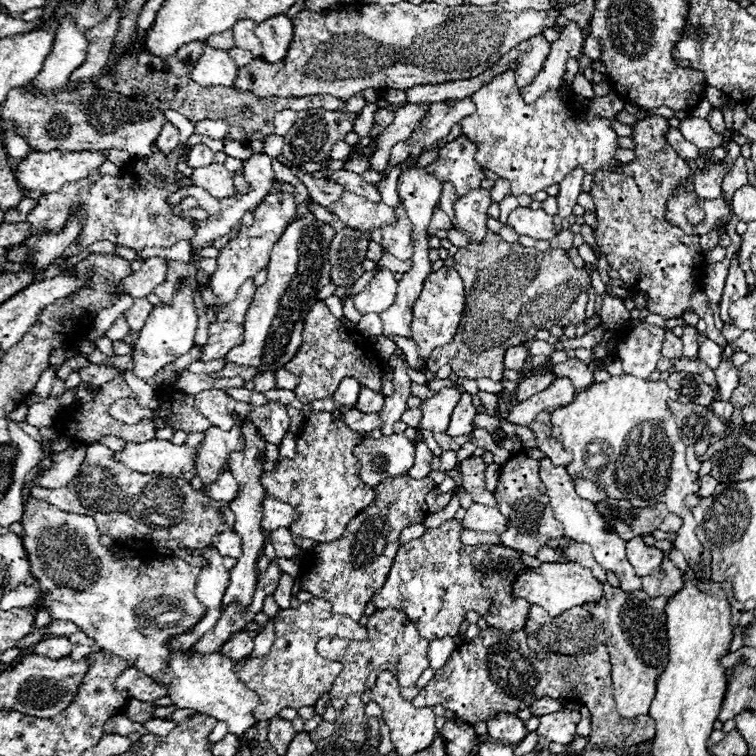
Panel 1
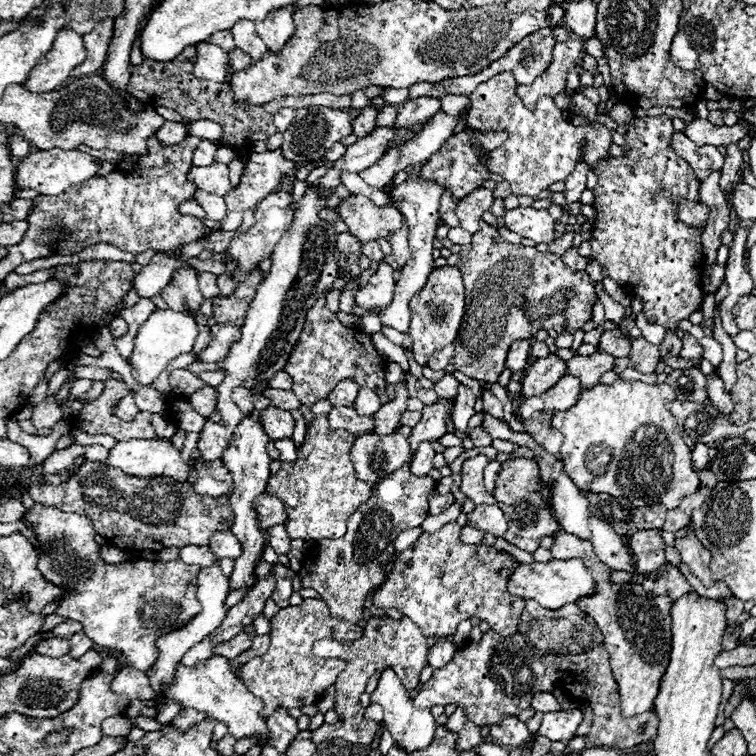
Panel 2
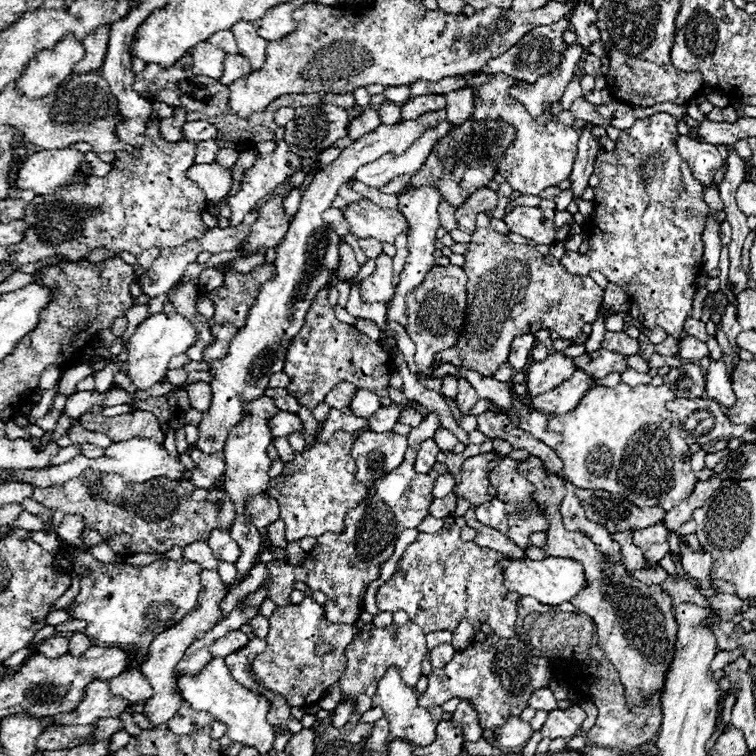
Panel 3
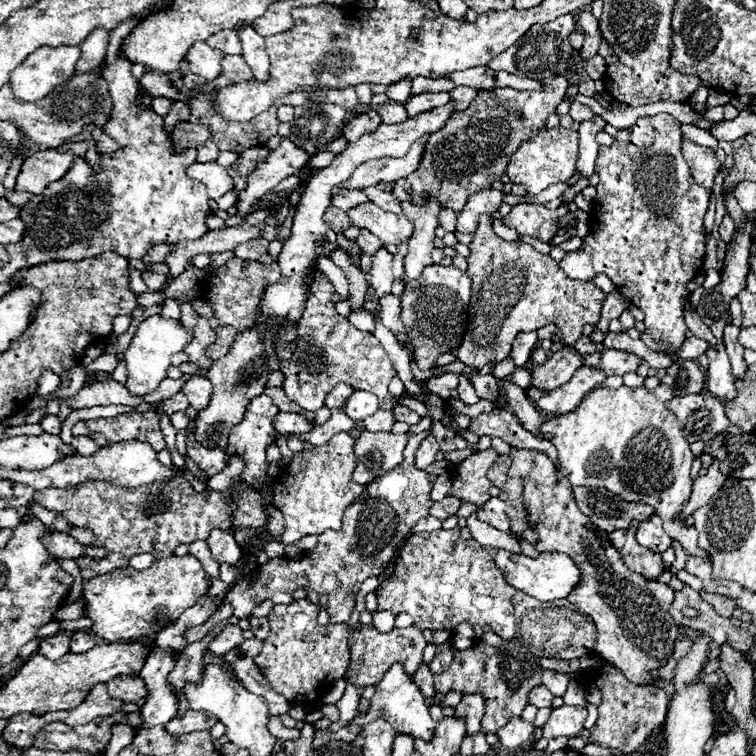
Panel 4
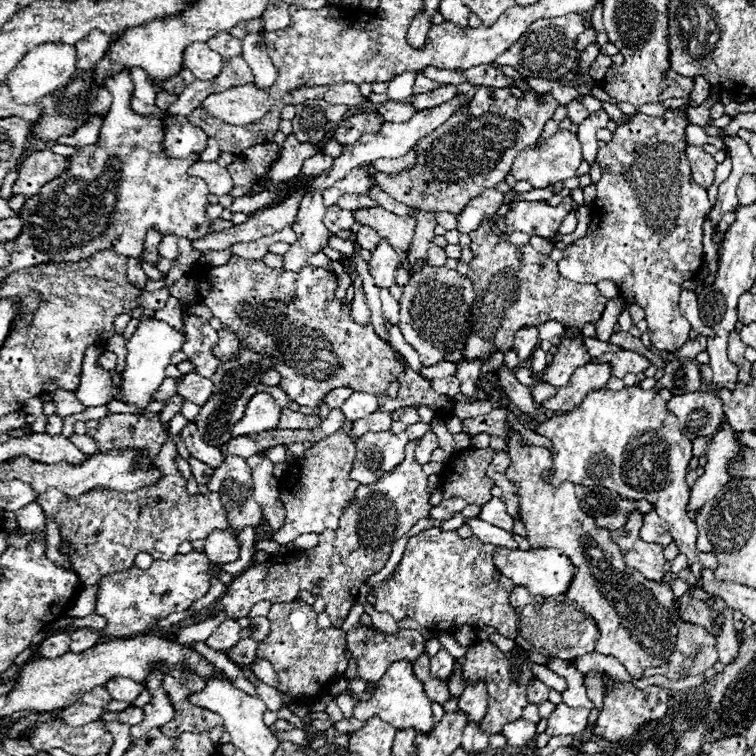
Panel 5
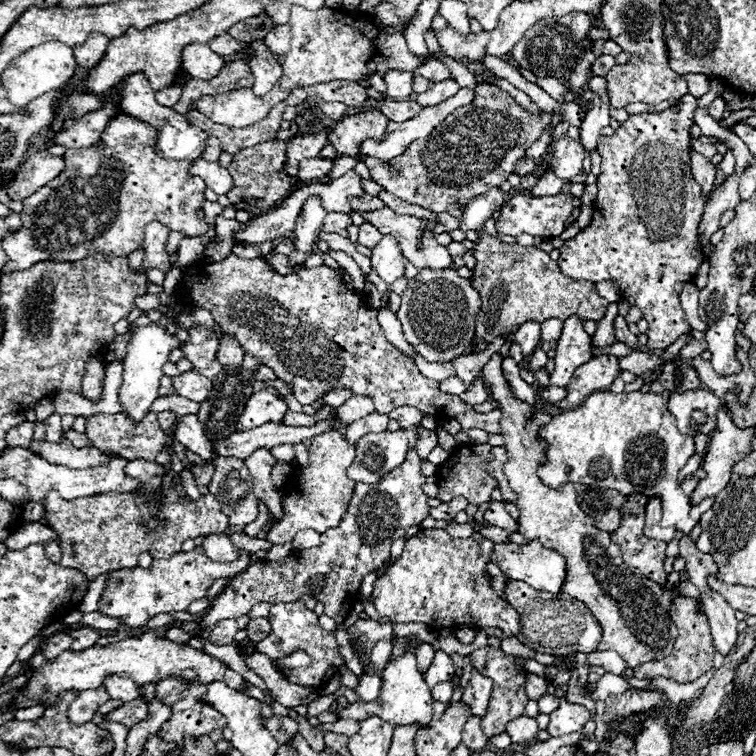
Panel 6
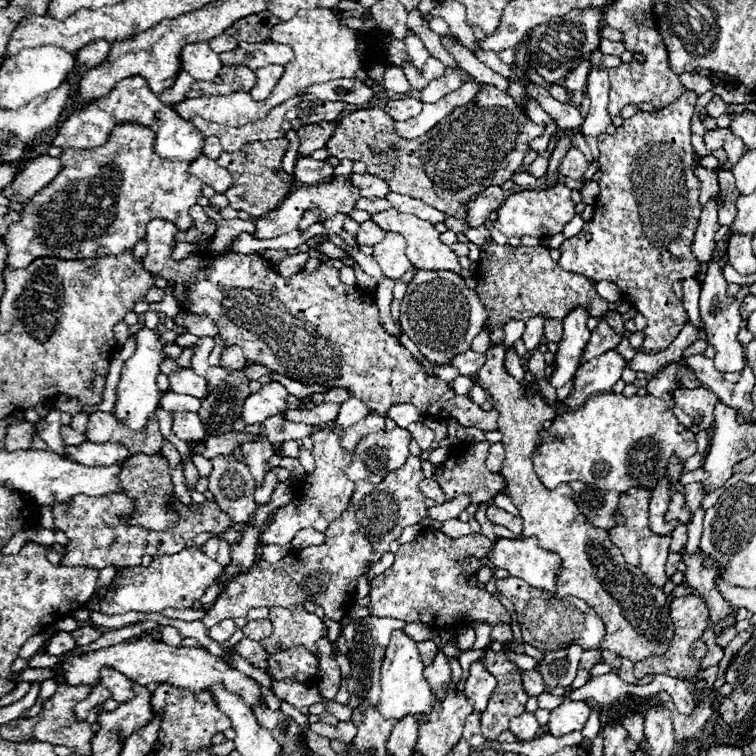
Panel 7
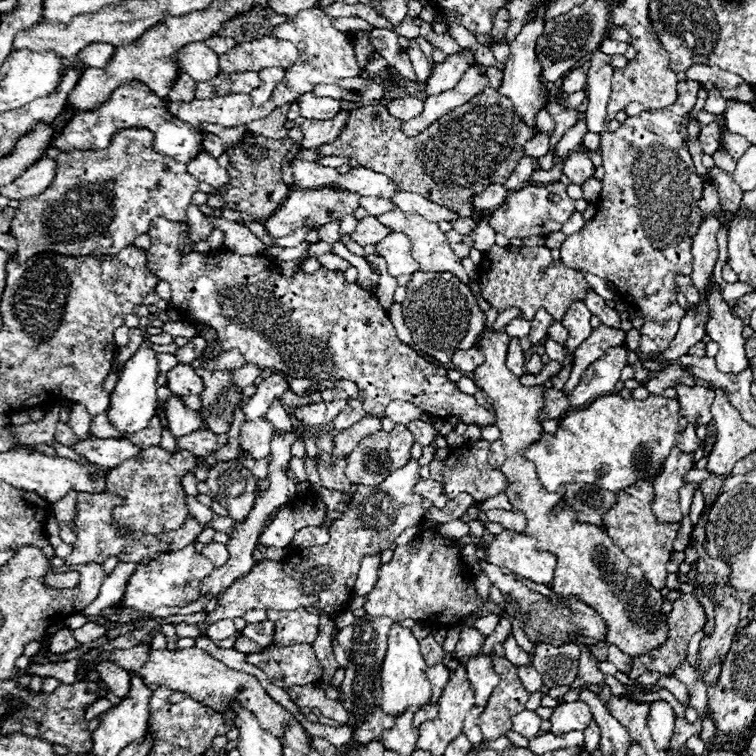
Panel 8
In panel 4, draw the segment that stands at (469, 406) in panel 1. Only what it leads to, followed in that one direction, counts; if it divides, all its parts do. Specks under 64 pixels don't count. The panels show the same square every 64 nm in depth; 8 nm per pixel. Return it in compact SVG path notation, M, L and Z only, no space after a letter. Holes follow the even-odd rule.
M460 376L460 384L458 384L458 398L464 402L464 404L476 404L480 398L476 396L474 388L472 388L472 382L464 376Z

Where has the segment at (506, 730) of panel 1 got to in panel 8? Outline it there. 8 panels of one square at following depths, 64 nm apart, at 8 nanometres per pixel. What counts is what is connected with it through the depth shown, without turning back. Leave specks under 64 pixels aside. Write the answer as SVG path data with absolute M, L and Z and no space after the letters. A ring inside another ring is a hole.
M524 710L524 712L520 712L520 714L516 714L512 718L512 730L518 732L520 736L532 740L532 738L536 738L540 734L540 722L542 720L536 716L536 712Z

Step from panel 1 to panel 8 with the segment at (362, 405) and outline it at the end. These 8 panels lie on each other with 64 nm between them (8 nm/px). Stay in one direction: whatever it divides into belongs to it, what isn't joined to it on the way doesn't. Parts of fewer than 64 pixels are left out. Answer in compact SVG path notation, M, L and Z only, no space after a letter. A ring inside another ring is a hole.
M348 398L348 406L334 418L334 428L336 430L346 430L352 424L356 424L358 420L362 420L366 416L366 410L362 406L360 400L356 398Z

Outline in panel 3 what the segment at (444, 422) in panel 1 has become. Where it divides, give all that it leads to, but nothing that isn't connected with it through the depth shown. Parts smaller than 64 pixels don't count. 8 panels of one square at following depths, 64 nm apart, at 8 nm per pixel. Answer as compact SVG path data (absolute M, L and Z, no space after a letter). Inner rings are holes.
M430 412L430 414L420 422L420 426L412 428L412 432L408 434L408 452L406 452L404 464L400 464L396 470L392 470L392 474L386 474L386 476L380 480L380 484L374 482L374 484L370 486L370 492L368 492L368 496L362 500L362 504L358 504L356 510L350 510L350 512L348 512L348 516L346 516L346 520L344 520L344 522L346 522L346 532L344 532L342 536L324 534L324 536L320 538L320 542L314 546L314 550L306 552L302 566L292 568L292 566L288 566L286 562L280 562L280 560L278 560L278 562L268 562L268 564L266 564L268 572L270 572L272 566L284 564L288 570L286 570L286 574L282 574L282 576L290 578L292 584L294 584L294 582L302 582L302 584L306 584L308 588L320 590L320 592L326 594L326 618L328 618L330 622L336 622L336 624L356 624L356 620L360 618L360 612L362 612L362 608L360 608L360 592L362 592L362 588L368 586L372 580L376 580L376 578L380 576L380 564L386 562L386 560L392 556L394 544L396 544L396 540L398 540L398 534L400 534L402 530L406 530L406 528L418 526L418 524L422 522L422 518L428 516L428 508L430 508L430 504L432 504L434 480L432 480L428 474L416 474L416 472L414 472L414 458L416 458L416 452L418 452L420 442L424 442L424 440L428 440L428 438L434 438L434 434L436 434L438 428L440 428L440 418L438 418L436 412Z

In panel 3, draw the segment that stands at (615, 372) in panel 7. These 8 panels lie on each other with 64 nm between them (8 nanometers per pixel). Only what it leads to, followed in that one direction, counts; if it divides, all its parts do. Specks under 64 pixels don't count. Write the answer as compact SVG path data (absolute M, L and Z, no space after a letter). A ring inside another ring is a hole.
M576 370L576 374L572 374L572 378L568 378L568 382L562 382L560 386L556 386L556 390L530 398L528 408L532 412L540 410L544 414L570 412L578 406L578 402L584 398L584 394L590 390L590 386L592 386L592 380L582 370Z

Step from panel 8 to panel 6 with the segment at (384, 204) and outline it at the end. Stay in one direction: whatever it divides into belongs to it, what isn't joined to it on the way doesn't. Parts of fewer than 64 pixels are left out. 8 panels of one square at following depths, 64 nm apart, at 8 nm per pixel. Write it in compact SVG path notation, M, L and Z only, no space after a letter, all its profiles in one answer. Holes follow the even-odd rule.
M360 196L360 198L350 198L350 206L356 212L372 212L372 210L380 210L384 208L384 202L376 196Z

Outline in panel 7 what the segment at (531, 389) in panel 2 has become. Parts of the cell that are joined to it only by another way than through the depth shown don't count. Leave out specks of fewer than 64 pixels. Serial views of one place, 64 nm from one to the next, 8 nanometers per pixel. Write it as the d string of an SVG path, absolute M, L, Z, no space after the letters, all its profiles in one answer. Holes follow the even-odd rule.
M576 308L572 310L564 320L564 338L558 342L558 352L556 352L556 370L550 376L550 384L554 388L564 386L566 382L572 380L574 372L580 366L580 358L584 352L584 346L590 340L590 330L586 328L586 320L588 314L584 308Z

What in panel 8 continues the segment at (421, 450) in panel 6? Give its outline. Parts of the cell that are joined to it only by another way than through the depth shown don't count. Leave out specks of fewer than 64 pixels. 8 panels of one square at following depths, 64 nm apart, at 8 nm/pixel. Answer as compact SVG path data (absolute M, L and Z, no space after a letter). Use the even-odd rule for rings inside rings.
M412 420L406 424L408 430L412 432L414 440L420 444L420 446L428 446L432 444L432 440L436 438L436 430L428 424L428 422L422 422L422 420Z

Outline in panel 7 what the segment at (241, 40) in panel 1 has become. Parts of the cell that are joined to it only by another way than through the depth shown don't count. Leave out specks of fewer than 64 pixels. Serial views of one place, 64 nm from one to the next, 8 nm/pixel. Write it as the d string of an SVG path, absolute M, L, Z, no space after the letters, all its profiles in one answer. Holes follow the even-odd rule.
M272 64L272 66L258 68L254 74L256 74L258 80L256 80L256 86L250 90L250 94L252 94L254 100L266 100L268 94L272 92L272 88L276 86L276 82L282 78L284 68Z

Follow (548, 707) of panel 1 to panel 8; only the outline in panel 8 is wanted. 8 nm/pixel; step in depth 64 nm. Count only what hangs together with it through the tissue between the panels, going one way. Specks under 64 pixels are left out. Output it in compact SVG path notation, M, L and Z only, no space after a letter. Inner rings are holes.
M522 666L522 668L518 668L518 676L520 676L520 680L524 682L524 688L528 690L528 694L538 692L538 690L542 688L540 674L538 674L532 666Z

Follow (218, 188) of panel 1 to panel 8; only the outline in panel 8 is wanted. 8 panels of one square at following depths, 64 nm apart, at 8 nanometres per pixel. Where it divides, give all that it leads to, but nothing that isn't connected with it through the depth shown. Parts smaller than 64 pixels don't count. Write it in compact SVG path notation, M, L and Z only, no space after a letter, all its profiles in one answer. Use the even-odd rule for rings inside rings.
M202 150L196 158L192 158L192 160L188 162L188 172L190 172L196 180L206 182L206 184L210 184L212 188L222 188L222 186L226 186L226 184L230 182L230 176L228 176L226 168L218 166L216 158L212 158L210 154L206 154L204 150Z

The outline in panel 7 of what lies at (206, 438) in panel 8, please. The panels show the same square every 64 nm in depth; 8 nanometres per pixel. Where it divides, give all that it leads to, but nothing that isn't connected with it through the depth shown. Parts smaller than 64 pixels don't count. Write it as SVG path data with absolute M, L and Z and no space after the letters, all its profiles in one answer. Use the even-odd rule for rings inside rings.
M232 432L232 434L224 434L224 436L208 436L208 440L204 444L190 446L190 448L192 448L192 454L202 454L212 460L218 454L230 456L236 448L242 448L242 444L248 440L252 440L252 434Z

